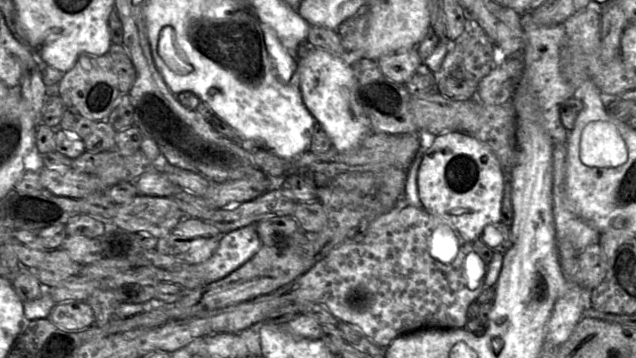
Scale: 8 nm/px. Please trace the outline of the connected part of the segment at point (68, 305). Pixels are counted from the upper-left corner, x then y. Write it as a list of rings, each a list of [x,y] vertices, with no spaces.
[[[67,301],[55,304],[49,320],[68,331],[84,330],[94,325],[94,315],[86,301]]]

